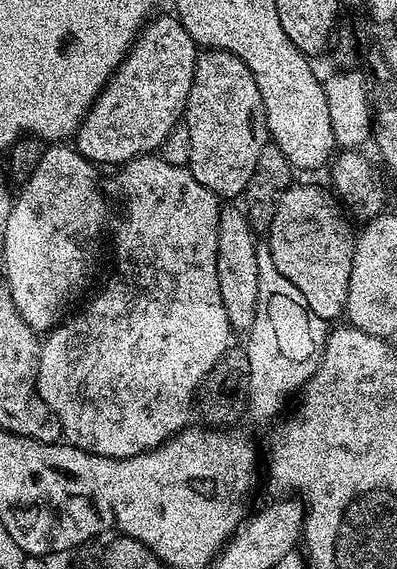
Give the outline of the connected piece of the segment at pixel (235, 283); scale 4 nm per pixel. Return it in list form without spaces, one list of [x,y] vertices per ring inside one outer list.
[[[236,205],[221,206],[218,217],[218,289],[222,289],[222,305],[226,305],[226,317],[233,332],[247,333],[254,325],[254,313],[258,301],[258,235],[248,223],[245,212]]]

